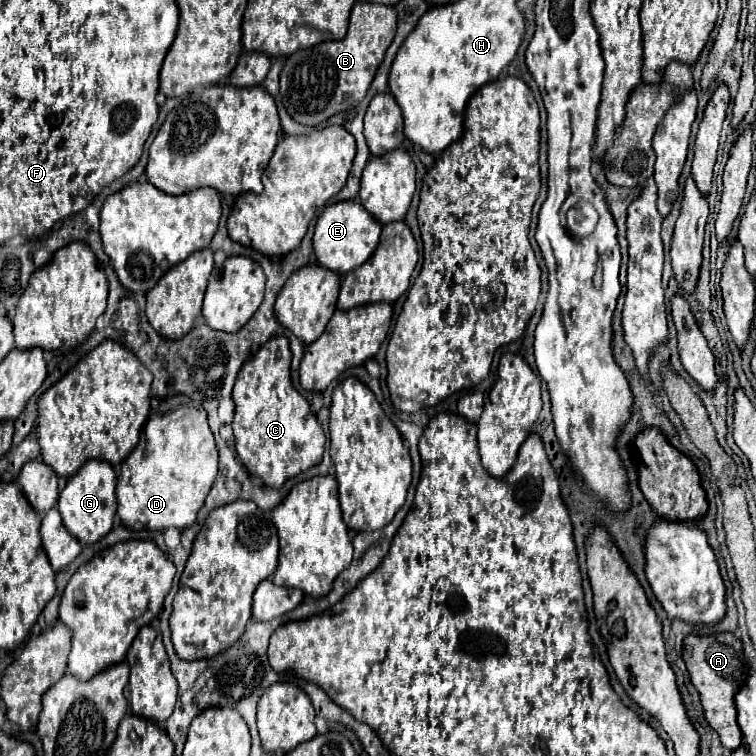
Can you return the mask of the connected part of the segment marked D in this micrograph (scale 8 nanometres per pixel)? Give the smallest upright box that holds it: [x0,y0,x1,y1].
[117,395,219,531]

